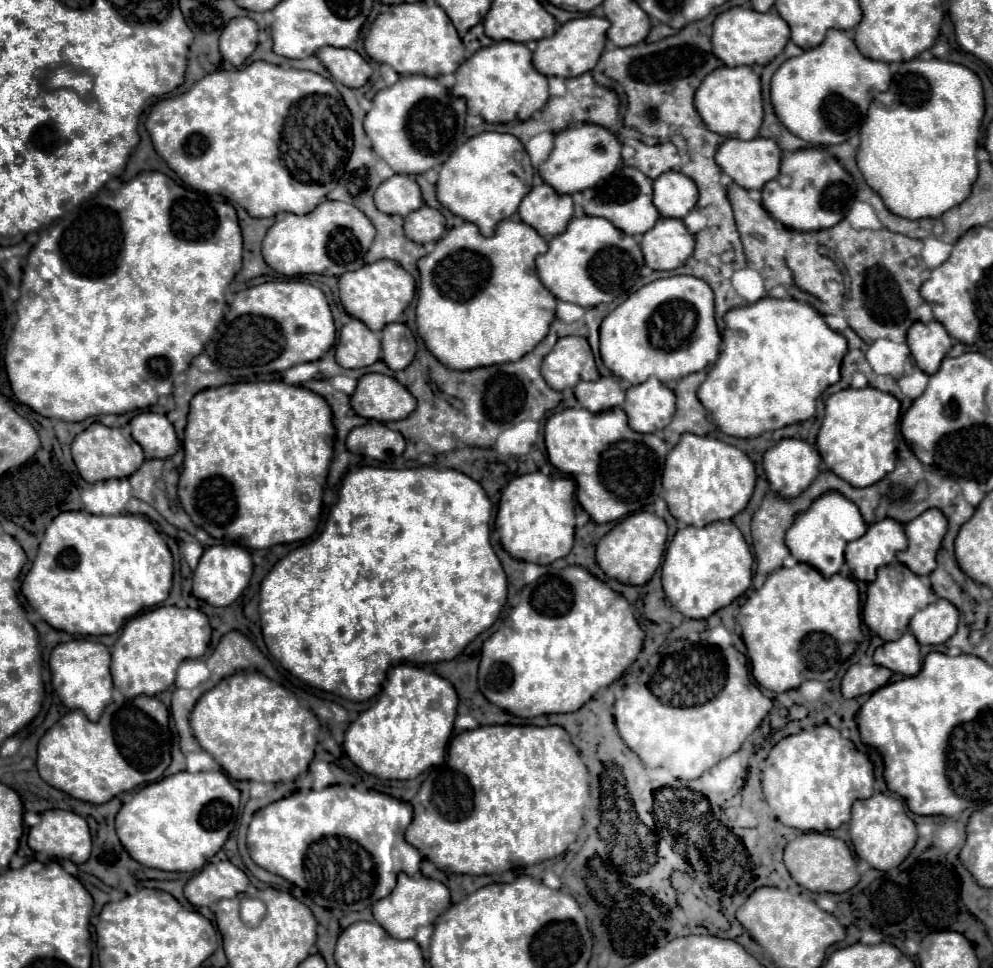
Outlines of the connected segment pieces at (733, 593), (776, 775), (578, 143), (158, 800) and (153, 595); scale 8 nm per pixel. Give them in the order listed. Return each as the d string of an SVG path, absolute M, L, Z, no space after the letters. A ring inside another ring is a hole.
M722 520L704 528L686 526L668 544L662 564L662 586L668 600L686 618L708 618L750 588L752 564L750 548L734 522Z
M828 724L816 726L814 730L802 730L800 734L780 740L768 754L762 770L762 790L768 806L784 826L798 828L802 832L826 832L850 820L850 808L860 798L870 798L874 786L874 764L868 754L860 752L852 740L842 738L840 732Z
M596 124L570 126L554 136L554 148L548 160L540 166L540 174L546 184L550 184L558 194L574 194L598 184L598 180L610 176L620 164L622 144L616 136Z
M178 772L158 782L142 786L134 798L122 804L116 816L116 832L128 854L148 868L166 872L194 872L202 868L226 842L240 808L240 790L232 786L224 772Z
M62 512L46 528L36 560L22 582L22 594L52 628L102 636L118 632L128 618L144 608L164 602L172 576L172 554L144 516Z

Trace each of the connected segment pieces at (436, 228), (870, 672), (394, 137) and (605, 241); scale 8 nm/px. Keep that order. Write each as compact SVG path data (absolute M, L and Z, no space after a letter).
M422 206L404 218L404 234L418 244L436 242L444 236L444 232L446 232L444 216L430 206Z
M852 664L846 672L846 676L842 678L842 696L844 698L858 698L864 694L872 694L878 688L886 686L890 682L892 672L888 668L870 664L870 666L862 666L862 664Z
M420 74L402 76L394 86L380 90L364 120L374 152L396 174L422 174L444 164L456 148L456 114L450 102L450 92L436 78Z
M590 216L572 218L566 232L554 236L548 244L548 252L536 258L536 268L538 268L538 276L540 276L542 284L558 300L572 302L572 304L578 304L584 308L598 306L602 302L610 304L612 300L616 300L622 292L626 292L626 280L630 276L634 276L642 266L644 266L644 256L642 256L638 242L632 236L614 228L610 220L606 220L606 218L590 218Z

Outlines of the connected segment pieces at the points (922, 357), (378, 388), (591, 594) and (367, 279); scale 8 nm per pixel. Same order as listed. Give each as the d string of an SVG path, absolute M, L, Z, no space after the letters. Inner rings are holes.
M936 320L926 324L914 322L908 330L908 346L916 366L926 374L934 374L940 368L942 358L950 352L952 338Z
M364 374L358 380L356 392L350 396L350 404L356 410L358 416L378 420L378 422L390 422L390 420L404 420L416 410L416 398L394 378L384 374Z
M566 566L554 570L554 574L542 576L536 584L522 590L520 604L510 612L504 626L482 646L478 686L492 704L522 718L576 712L600 688L622 678L622 674L636 662L644 638L632 606L622 594L614 592L582 566Z
M378 260L374 264L364 264L354 272L340 276L340 300L346 312L362 320L370 330L380 332L386 324L398 322L406 306L416 294L416 282L408 270L404 270L396 260Z

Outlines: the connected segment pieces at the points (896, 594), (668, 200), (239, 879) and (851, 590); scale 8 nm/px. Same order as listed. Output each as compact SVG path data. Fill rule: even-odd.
M892 562L888 566L878 568L878 578L868 586L862 618L866 626L874 630L882 640L898 640L898 636L906 632L910 618L918 610L926 608L926 604L932 604L934 600L938 600L938 596L934 596L934 590L922 576L916 576L900 562Z
M664 172L654 180L654 206L664 218L684 218L698 202L698 188L682 172Z
M229 860L207 863L200 874L188 880L184 896L192 906L212 906L222 898L236 898L246 892L248 876Z
M791 554L786 556L780 566L782 568L774 570L766 578L764 586L758 592L754 590L750 594L738 614L742 640L748 648L748 656L752 662L752 676L760 686L772 692L794 690L802 682L814 680L820 674L824 676L826 672L838 672L842 662L846 662L862 642L860 596L856 581L840 574L834 574L832 578L822 578L816 568L798 563L803 562L795 560Z

